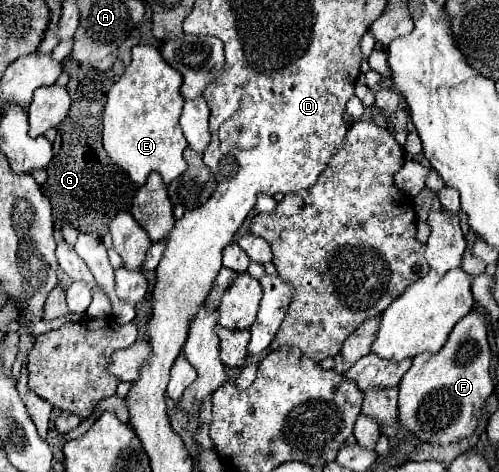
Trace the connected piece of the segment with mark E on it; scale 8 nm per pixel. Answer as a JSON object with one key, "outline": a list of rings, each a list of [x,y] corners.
{"outline":[[[134,46],[132,62],[108,92],[102,118],[104,150],[112,162],[120,166],[138,186],[146,182],[150,172],[158,172],[162,180],[170,184],[186,170],[182,152],[188,144],[178,122],[184,104],[180,86],[182,74],[164,62],[158,48]]]}

